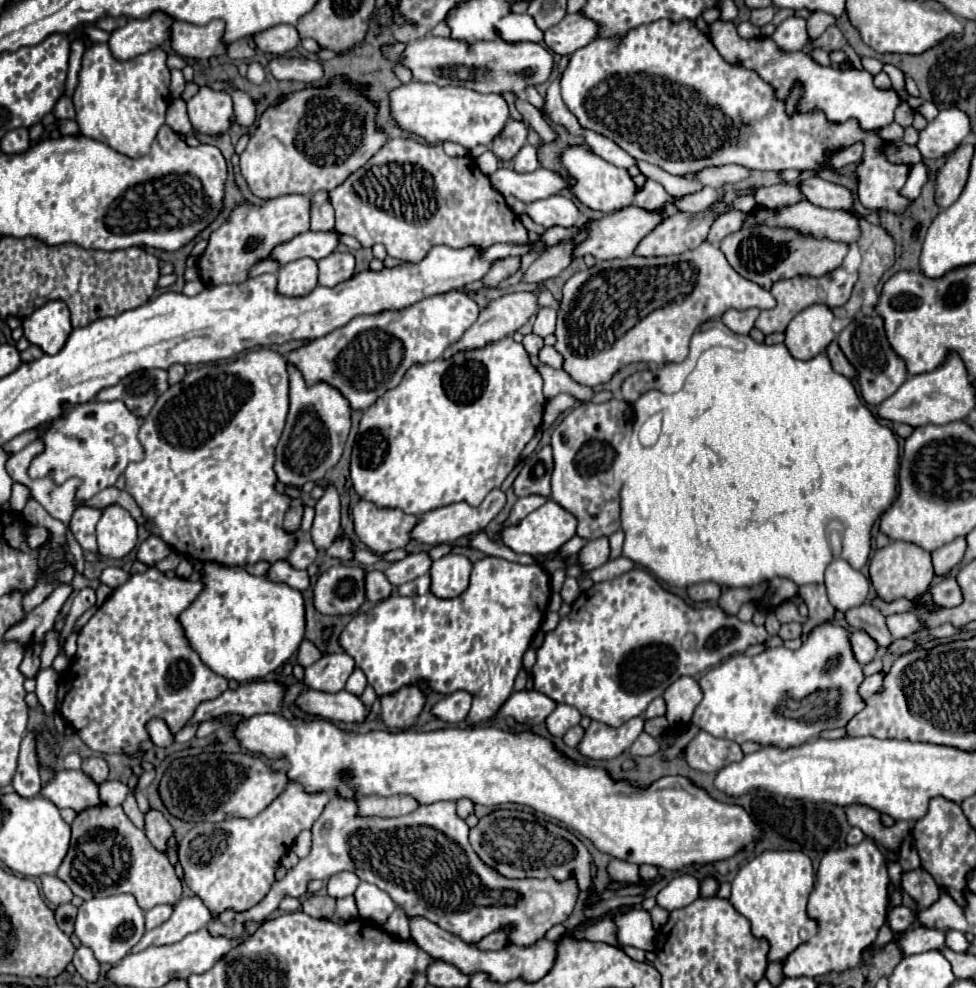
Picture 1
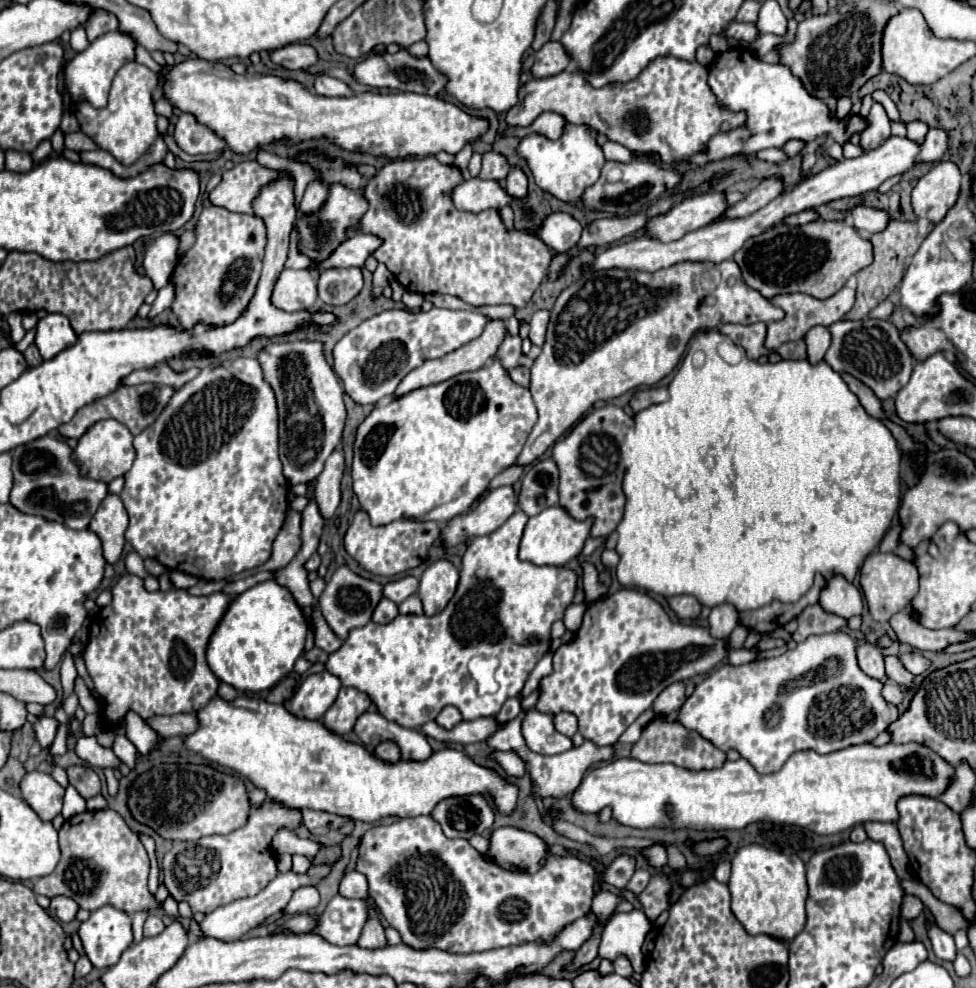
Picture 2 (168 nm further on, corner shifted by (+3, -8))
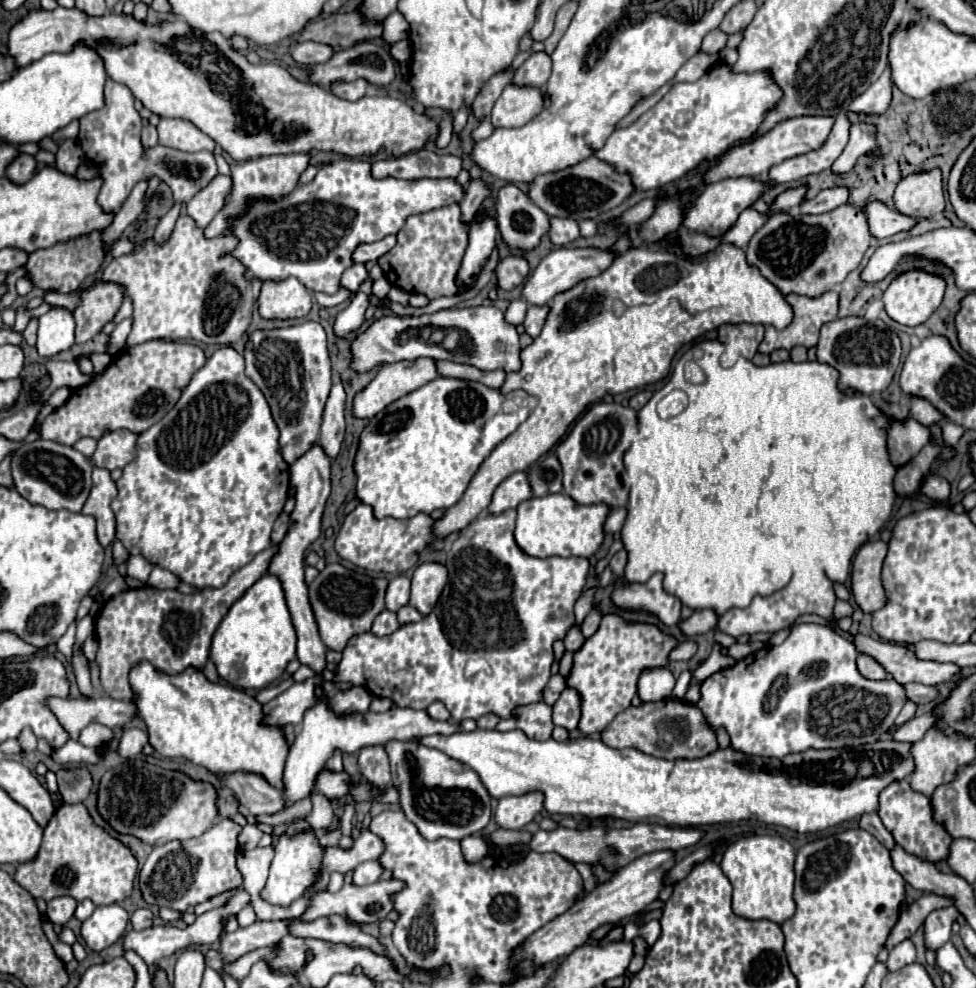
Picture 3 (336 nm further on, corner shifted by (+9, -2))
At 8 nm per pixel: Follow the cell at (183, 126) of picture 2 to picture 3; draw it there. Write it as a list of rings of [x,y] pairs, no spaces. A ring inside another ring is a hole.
[[[162,118],[158,124],[158,136],[162,146],[170,146],[182,152],[200,152],[214,150],[214,140],[198,130],[192,122],[180,118]]]

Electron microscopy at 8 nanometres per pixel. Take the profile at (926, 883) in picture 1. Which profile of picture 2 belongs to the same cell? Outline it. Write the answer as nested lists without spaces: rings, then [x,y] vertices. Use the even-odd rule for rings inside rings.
[[[930,924],[930,926],[928,926],[928,936],[930,936],[930,942],[932,942],[934,954],[936,954],[940,960],[954,962],[954,958],[956,958],[956,946],[954,946],[952,936],[946,934],[944,930],[940,930],[936,924]]]

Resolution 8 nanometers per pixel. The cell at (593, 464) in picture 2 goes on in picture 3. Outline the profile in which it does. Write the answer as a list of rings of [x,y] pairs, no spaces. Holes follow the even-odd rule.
[[[596,402],[592,404],[572,426],[572,430],[556,444],[556,456],[564,472],[564,488],[578,504],[606,504],[610,510],[622,508],[628,504],[628,490],[622,490],[624,464],[622,456],[628,450],[628,444],[622,440],[628,434],[630,424],[638,420],[638,412],[616,404],[616,402]]]

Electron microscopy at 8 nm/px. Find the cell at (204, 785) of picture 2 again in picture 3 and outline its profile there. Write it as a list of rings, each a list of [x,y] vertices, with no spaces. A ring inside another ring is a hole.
[[[126,760],[102,776],[98,810],[120,834],[134,834],[146,844],[158,846],[170,840],[202,836],[218,818],[218,790],[210,782],[194,780],[184,772],[166,770],[144,760]]]

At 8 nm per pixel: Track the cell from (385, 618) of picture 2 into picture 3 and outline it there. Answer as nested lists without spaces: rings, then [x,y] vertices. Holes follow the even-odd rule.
[[[382,610],[382,614],[378,614],[378,618],[372,624],[372,632],[376,636],[386,636],[386,634],[392,634],[398,626],[400,624],[396,620],[396,614],[390,610]]]

